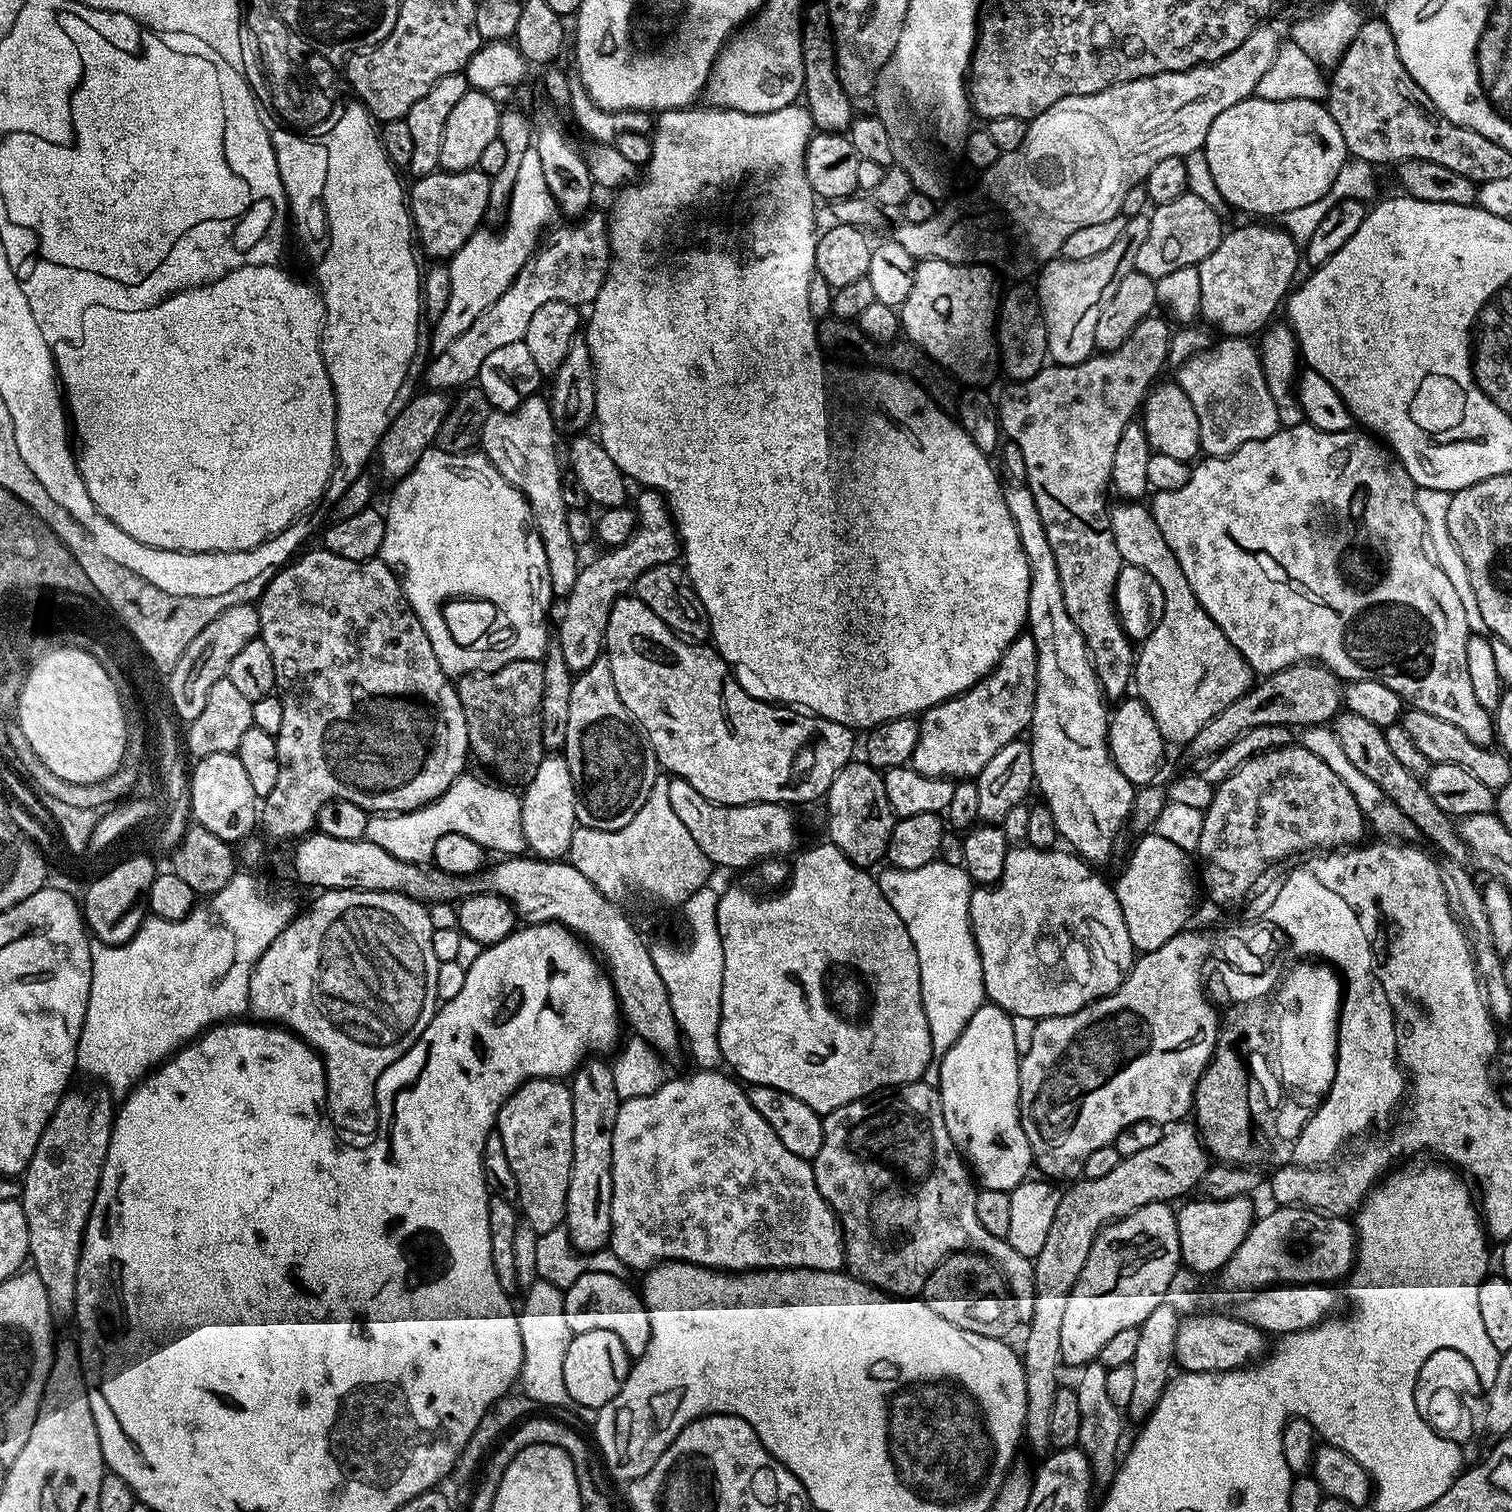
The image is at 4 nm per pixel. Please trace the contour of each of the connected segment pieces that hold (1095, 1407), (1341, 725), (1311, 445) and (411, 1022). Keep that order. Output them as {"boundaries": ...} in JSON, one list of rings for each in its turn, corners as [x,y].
{"boundaries":[[[[1088,1362],[1083,1365],[1080,1377],[1074,1381],[1078,1394],[1078,1410],[1082,1413],[1082,1422],[1078,1425],[1076,1439],[1080,1451],[1086,1454],[1088,1465],[1092,1468],[1092,1475],[1097,1481],[1111,1481],[1118,1471],[1118,1457],[1120,1452],[1120,1435],[1124,1432],[1125,1413],[1118,1406],[1114,1406],[1110,1394],[1106,1391],[1106,1374],[1108,1369],[1098,1362]]],[[[1347,710],[1337,712],[1330,727],[1336,733],[1338,742],[1342,742],[1346,758],[1350,758],[1350,762],[1354,762],[1354,766],[1358,766],[1358,770],[1362,770],[1362,774],[1366,774],[1366,778],[1370,778],[1370,782],[1381,788],[1394,802],[1394,806],[1398,806],[1398,810],[1402,810],[1402,814],[1410,818],[1421,837],[1424,835],[1438,851],[1445,852],[1452,860],[1469,859],[1468,845],[1460,837],[1457,825],[1446,813],[1438,810],[1438,806],[1434,806],[1434,798],[1430,798],[1425,790],[1423,779],[1410,774],[1410,770],[1406,770],[1406,766],[1402,766],[1398,763],[1398,758],[1394,758],[1394,753],[1386,743],[1383,728],[1374,726],[1374,722],[1366,722],[1366,718]]],[[[1307,422],[1289,428],[1282,426],[1274,434],[1270,434],[1270,438],[1246,442],[1228,456],[1208,456],[1201,459],[1193,467],[1190,482],[1186,482],[1182,490],[1156,492],[1151,497],[1151,514],[1158,522],[1158,530],[1162,530],[1162,538],[1166,538],[1166,546],[1174,550],[1174,558],[1178,558],[1178,566],[1182,566],[1182,574],[1186,574],[1186,582],[1190,582],[1190,590],[1198,598],[1200,606],[1206,610],[1206,614],[1210,614],[1210,618],[1226,634],[1228,641],[1238,649],[1253,673],[1281,672],[1292,664],[1318,658],[1319,663],[1336,673],[1341,681],[1352,682],[1358,676],[1356,648],[1368,648],[1372,655],[1372,668],[1376,671],[1373,673],[1382,683],[1390,686],[1390,690],[1397,692],[1401,701],[1407,702],[1413,708],[1426,710],[1438,718],[1446,718],[1446,722],[1454,722],[1454,726],[1458,726],[1462,734],[1466,734],[1466,738],[1470,738],[1475,744],[1491,745],[1494,740],[1494,716],[1489,709],[1481,706],[1478,698],[1474,698],[1474,686],[1470,686],[1470,670],[1466,670],[1466,642],[1470,635],[1466,610],[1462,610],[1458,593],[1446,579],[1446,574],[1442,574],[1426,547],[1424,519],[1416,501],[1416,483],[1383,443],[1377,442],[1363,431],[1356,431],[1360,430],[1327,432],[1318,430]]],[[[334,888],[331,890],[324,890],[319,893],[320,896],[308,909],[301,911],[293,920],[285,926],[282,934],[278,934],[278,938],[274,938],[274,942],[270,942],[270,946],[258,958],[258,962],[253,964],[252,973],[250,974],[250,986],[248,987],[248,1012],[251,1013],[257,1021],[267,1022],[273,1026],[286,1028],[288,1031],[299,1036],[304,1040],[313,1050],[320,1056],[320,1061],[324,1063],[324,1090],[326,1093],[326,1111],[335,1127],[341,1133],[349,1132],[352,1136],[365,1136],[364,1138],[371,1138],[376,1135],[380,1127],[380,1113],[376,1110],[376,1083],[378,1078],[385,1070],[393,1064],[402,1054],[406,1054],[406,1050],[410,1050],[410,1046],[414,1046],[416,1039],[422,1034],[422,1030],[426,1030],[426,1026],[432,1021],[433,1016],[436,1015],[438,1001],[436,998],[436,991],[434,990],[434,982],[438,979],[438,958],[434,958],[434,942],[432,941],[432,926],[431,918],[429,916],[429,909],[425,907],[419,899],[404,895],[403,892],[365,892],[362,888]]]]}

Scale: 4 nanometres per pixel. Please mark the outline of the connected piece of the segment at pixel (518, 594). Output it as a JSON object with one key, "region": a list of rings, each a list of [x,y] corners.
{"region":[[[435,446],[424,452],[422,458],[416,460],[416,465],[412,467],[411,472],[407,472],[393,488],[396,489],[393,490],[392,497],[388,500],[388,512],[386,511],[384,522],[384,544],[380,547],[379,555],[384,563],[396,573],[403,587],[404,597],[408,600],[408,606],[415,612],[421,626],[426,630],[441,668],[449,673],[472,674],[483,669],[480,668],[483,664],[503,666],[512,663],[513,660],[543,657],[550,636],[549,633],[544,633],[544,628],[540,623],[548,616],[548,603],[552,600],[554,589],[547,575],[540,573],[539,576],[538,573],[532,572],[535,570],[536,564],[530,557],[524,556],[524,535],[527,534],[528,528],[530,532],[530,513],[528,501],[524,499],[524,495],[513,484],[508,484],[506,478],[502,478],[502,474],[493,466],[487,456],[441,452]]]}

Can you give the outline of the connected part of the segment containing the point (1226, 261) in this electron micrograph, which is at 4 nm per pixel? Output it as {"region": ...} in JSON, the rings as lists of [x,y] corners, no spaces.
{"region":[[[1268,222],[1252,223],[1256,224],[1225,231],[1218,250],[1198,266],[1202,278],[1200,316],[1205,325],[1228,338],[1252,338],[1263,333],[1273,319],[1271,316],[1279,308],[1281,311],[1297,279],[1296,267],[1300,260],[1302,264],[1296,239],[1283,227],[1271,228]]]}

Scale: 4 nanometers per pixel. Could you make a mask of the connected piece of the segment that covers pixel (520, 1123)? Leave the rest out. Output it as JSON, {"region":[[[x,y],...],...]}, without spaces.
{"region":[[[541,1078],[527,1080],[519,1084],[506,1098],[496,1115],[495,1131],[500,1133],[502,1147],[506,1150],[506,1158],[510,1162],[510,1170],[514,1170],[514,1178],[518,1182],[518,1212],[523,1223],[537,1232],[549,1232],[561,1227],[566,1214],[566,1190],[570,1186],[570,1166],[572,1165],[572,1147],[574,1146],[574,1106],[572,1105],[571,1087],[560,1078]]]}

